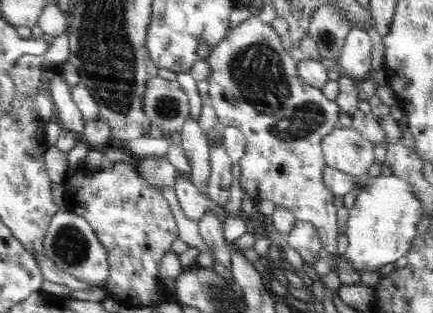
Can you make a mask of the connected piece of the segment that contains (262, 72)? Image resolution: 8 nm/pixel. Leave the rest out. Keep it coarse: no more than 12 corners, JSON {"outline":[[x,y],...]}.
{"outline":[[248,16],[204,58],[240,185],[309,221],[341,285],[321,143],[339,105]]}

